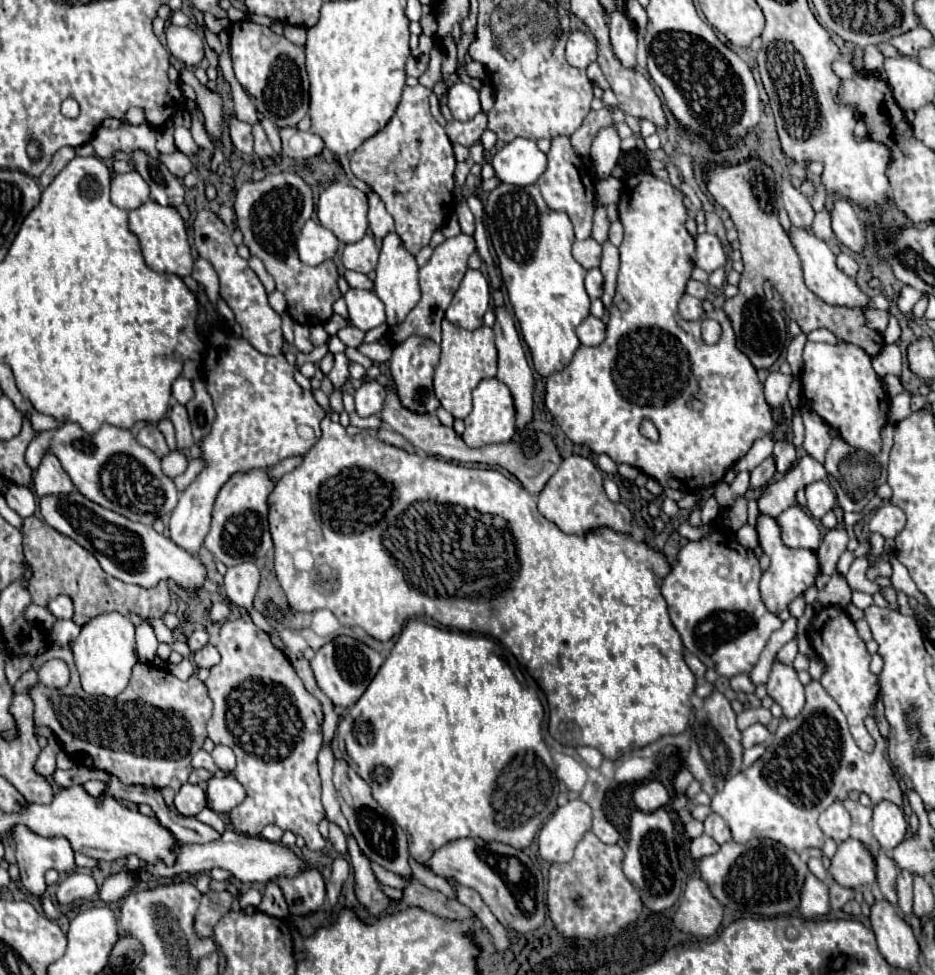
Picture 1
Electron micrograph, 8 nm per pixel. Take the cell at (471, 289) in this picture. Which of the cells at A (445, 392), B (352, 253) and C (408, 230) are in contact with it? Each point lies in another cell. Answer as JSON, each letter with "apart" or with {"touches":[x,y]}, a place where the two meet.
{"A":{"touches":[460,325]},"B":"apart","C":"apart"}

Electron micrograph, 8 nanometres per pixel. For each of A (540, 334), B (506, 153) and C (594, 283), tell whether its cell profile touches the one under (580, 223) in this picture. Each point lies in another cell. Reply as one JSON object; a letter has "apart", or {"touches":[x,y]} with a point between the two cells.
{"A":{"touches":[556,211]},"B":{"touches":[546,167]},"C":"apart"}

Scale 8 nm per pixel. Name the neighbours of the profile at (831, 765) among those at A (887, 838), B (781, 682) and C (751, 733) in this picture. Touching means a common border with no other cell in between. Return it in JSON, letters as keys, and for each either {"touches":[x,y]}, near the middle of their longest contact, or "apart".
{"A":{"touches":[888,801]},"B":{"touches":[802,708]},"C":{"touches":[770,738]}}

